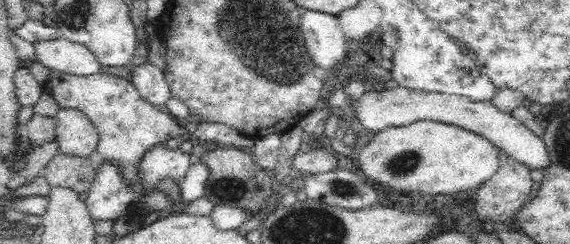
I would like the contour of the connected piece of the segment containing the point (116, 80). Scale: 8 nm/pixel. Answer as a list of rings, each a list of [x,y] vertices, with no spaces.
[[[49,69],[49,80],[44,88],[51,94],[61,109],[80,110],[93,123],[98,132],[98,143],[94,150],[94,160],[97,166],[109,163],[109,165],[115,167],[128,189],[134,194],[139,194],[139,197],[151,192],[165,196],[169,200],[167,212],[171,212],[171,214],[177,215],[181,212],[187,212],[189,202],[183,199],[179,183],[169,175],[161,177],[150,189],[147,189],[147,186],[143,183],[143,176],[139,173],[145,153],[155,146],[165,144],[165,141],[169,140],[169,136],[171,138],[192,136],[194,141],[202,139],[224,147],[237,147],[247,152],[252,151],[254,146],[252,137],[245,137],[225,124],[201,121],[197,130],[193,130],[193,132],[183,128],[173,114],[170,115],[161,106],[147,102],[126,78],[124,79],[117,74],[113,76],[99,72],[89,76],[75,76]]]

